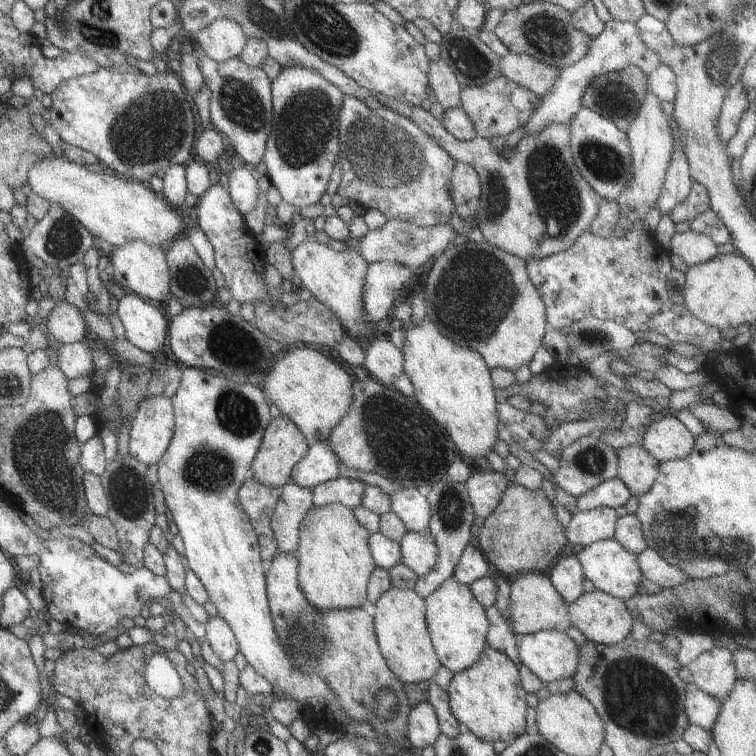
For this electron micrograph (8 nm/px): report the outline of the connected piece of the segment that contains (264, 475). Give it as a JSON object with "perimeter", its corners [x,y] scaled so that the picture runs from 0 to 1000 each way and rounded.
{"perimeter":[[[377,550],[361,553],[353,561],[343,593],[340,593],[340,601],[335,603],[335,608],[329,614],[332,632],[337,638],[343,638],[345,643],[373,644],[381,639],[385,619],[403,602],[407,590],[403,579],[398,577],[398,571],[393,569],[393,563],[382,553],[377,553]]]}

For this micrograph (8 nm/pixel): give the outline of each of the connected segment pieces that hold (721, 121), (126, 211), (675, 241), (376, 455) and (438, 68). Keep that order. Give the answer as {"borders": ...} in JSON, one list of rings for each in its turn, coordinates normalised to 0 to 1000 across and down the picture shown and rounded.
{"borders":[[[[972,108],[964,114],[964,119],[959,124],[951,152],[948,153],[948,183],[954,188],[962,189],[975,169],[975,161],[980,157],[983,148],[988,144],[989,128],[983,119],[983,114],[978,108]]],[[[66,204],[52,209],[33,228],[33,242],[52,262],[60,262],[65,272],[83,275],[97,291],[102,291],[123,316],[157,325],[168,317],[189,317],[194,323],[218,327],[231,312],[242,311],[242,286],[224,272],[197,246],[168,239],[136,225],[122,230],[112,220],[104,220],[89,209]]],[[[910,306],[888,312],[884,333],[897,339],[907,352],[914,353],[947,339],[948,324],[935,312]]],[[[491,501],[464,508],[462,544],[435,569],[431,582],[454,616],[499,626],[529,644],[553,648],[590,634],[590,623],[602,604],[594,579],[546,526]]],[[[583,77],[569,79],[563,94],[565,114],[586,146],[607,140],[610,115],[604,110],[597,90]]]]}

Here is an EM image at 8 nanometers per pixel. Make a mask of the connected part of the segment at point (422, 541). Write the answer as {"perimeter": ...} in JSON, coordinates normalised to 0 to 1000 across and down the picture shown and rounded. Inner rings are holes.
{"perimeter":[[[537,702],[528,716],[528,745],[541,751],[549,762],[560,762],[573,751],[578,725],[573,712],[561,702]]]}

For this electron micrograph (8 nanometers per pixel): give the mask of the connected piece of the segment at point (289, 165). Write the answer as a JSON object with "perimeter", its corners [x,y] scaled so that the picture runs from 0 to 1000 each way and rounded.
{"perimeter":[[[396,87],[373,90],[366,103],[361,103],[357,111],[360,153],[347,209],[347,214],[353,221],[353,230],[347,241],[349,245],[361,246],[374,269],[399,276],[422,267],[435,241],[443,206],[447,206],[446,143],[448,143],[451,127],[455,126],[451,119],[438,114],[430,103],[425,103],[417,93],[396,90]]]}

